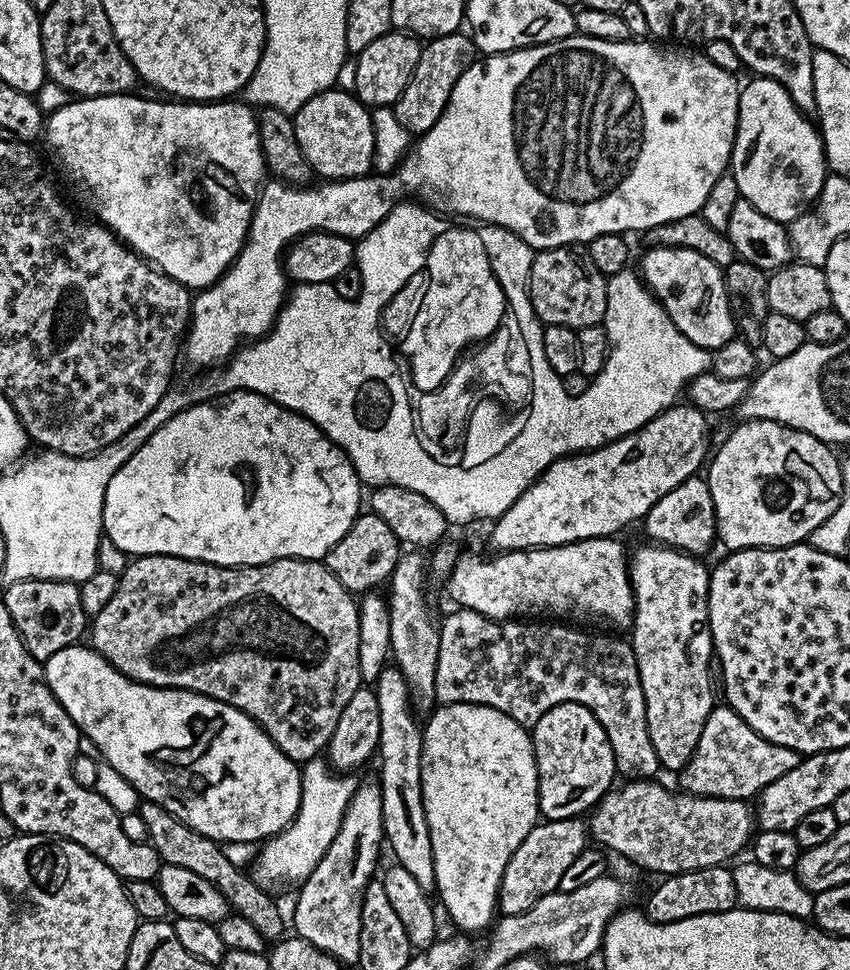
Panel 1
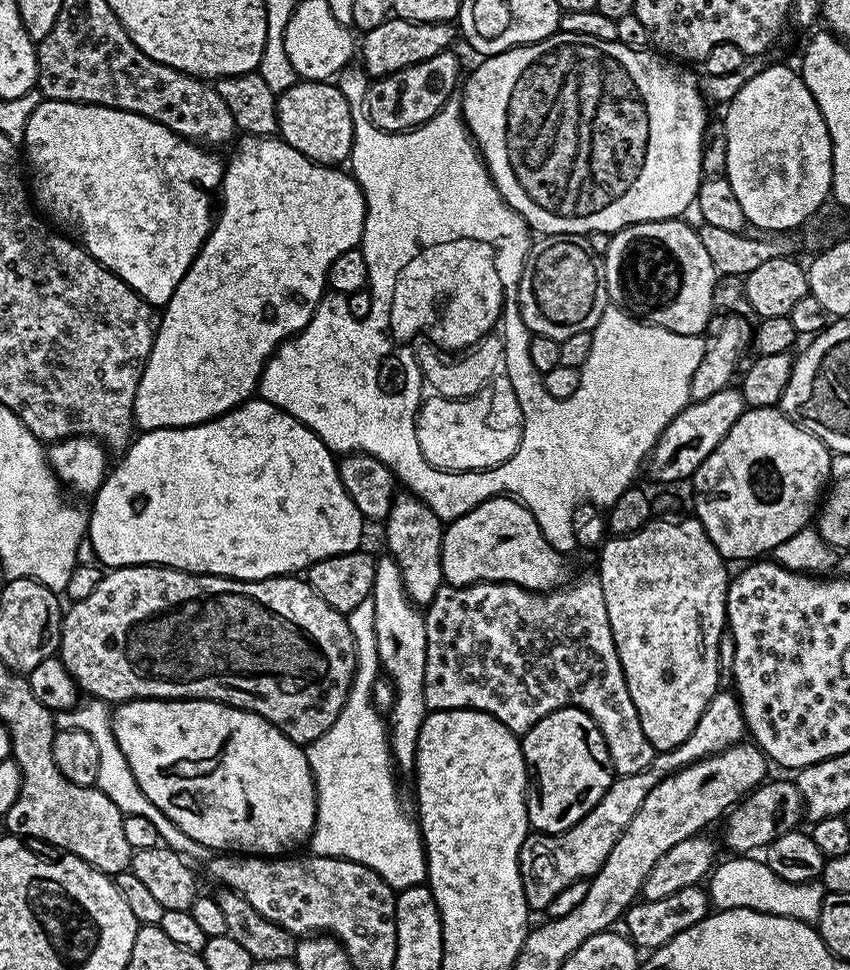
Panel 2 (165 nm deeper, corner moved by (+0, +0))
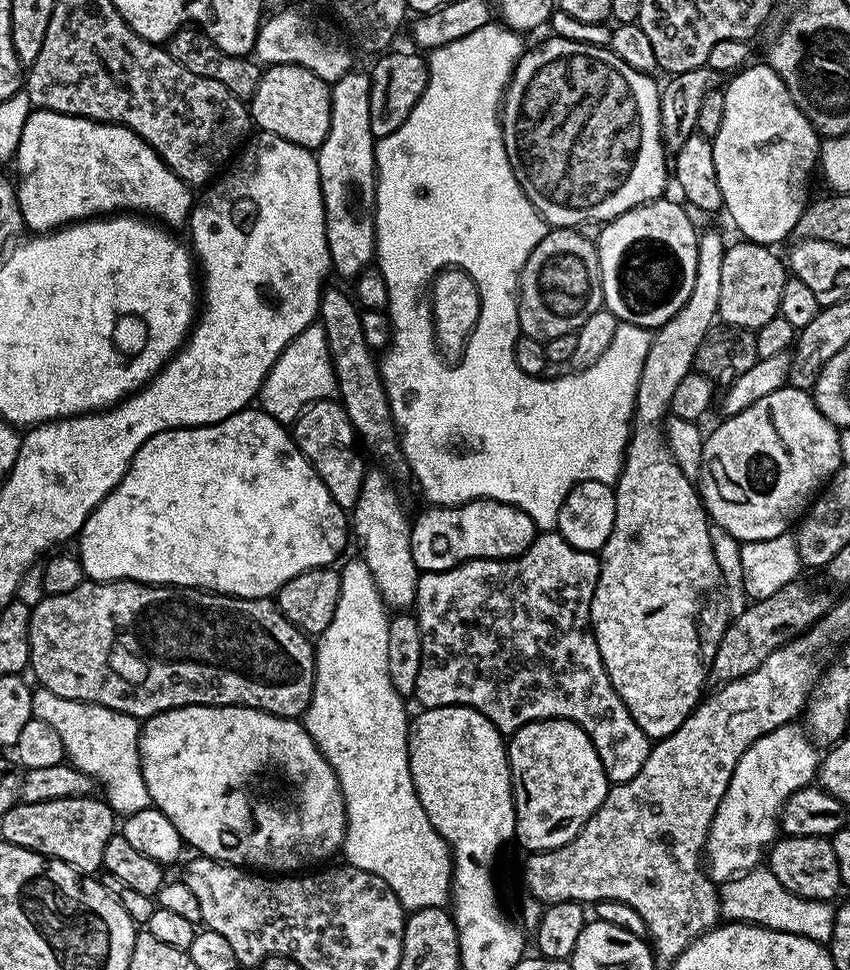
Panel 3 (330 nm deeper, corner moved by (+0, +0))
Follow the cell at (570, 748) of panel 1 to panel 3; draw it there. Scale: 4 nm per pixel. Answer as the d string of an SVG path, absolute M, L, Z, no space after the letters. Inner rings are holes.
M535 720L526 726L522 726L517 732L511 733L510 739L507 741L506 747L508 749L508 765L512 771L512 798L516 802L516 839L517 845L521 844L525 848L525 853L531 854L534 852L545 852L551 848L558 846L566 846L566 842L570 842L582 830L582 826L593 814L598 810L598 806L606 798L610 781L602 762L598 758L598 750L594 750L594 746L590 742L590 738L585 734L581 728L576 725L573 720Z

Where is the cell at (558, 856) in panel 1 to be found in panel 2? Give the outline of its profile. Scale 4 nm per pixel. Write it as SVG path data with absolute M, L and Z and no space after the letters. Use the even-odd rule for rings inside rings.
M717 691L712 697L702 718L698 718L698 726L694 726L694 734L690 734L686 742L668 752L659 753L652 759L651 766L638 774L616 776L604 797L577 824L570 826L570 830L536 832L525 838L520 851L520 877L529 909L547 910L550 902L554 902L554 898L558 898L558 894L562 894L566 886L570 886L575 880L595 876L596 871L606 862L606 858L610 858L614 842L618 842L626 826L630 826L638 806L642 806L646 794L654 790L657 782L671 776L673 772L680 771L687 764L702 760L713 752L720 752L723 748L739 744L745 739L746 725L740 701L731 691L724 691Z

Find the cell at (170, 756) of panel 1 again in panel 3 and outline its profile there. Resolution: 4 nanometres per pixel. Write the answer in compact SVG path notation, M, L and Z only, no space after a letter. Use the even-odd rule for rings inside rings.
M191 704L185 708L171 708L147 717L140 729L140 765L142 778L146 782L146 790L150 790L153 805L159 808L178 830L181 841L188 844L199 855L210 856L213 860L221 860L223 864L243 866L249 870L263 870L268 874L296 874L313 866L323 865L332 855L339 853L344 847L344 835L348 819L344 795L336 777L336 771L326 762L326 758L318 750L318 746L310 738L303 723L299 719L287 716L275 716L269 712L260 712L256 708L245 708L234 704L217 706L214 704Z

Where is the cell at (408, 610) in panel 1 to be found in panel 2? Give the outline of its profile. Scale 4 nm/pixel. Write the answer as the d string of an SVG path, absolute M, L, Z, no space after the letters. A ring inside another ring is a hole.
M404 490L393 496L392 509L388 512L388 519L383 521L382 528L385 538L388 539L387 555L395 560L400 568L409 600L417 606L427 606L444 584L440 555L445 525L438 518L438 514L434 514L434 510L426 506L426 502Z

